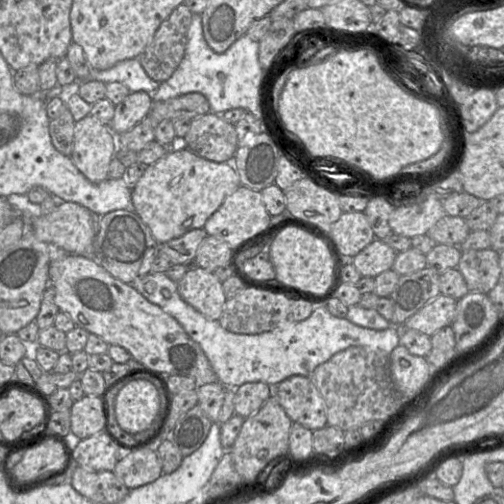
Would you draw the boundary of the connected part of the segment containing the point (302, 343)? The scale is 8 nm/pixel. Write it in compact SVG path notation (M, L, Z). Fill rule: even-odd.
M149 273L137 277L130 285L180 323L189 337L201 346L218 381L226 388L237 388L249 382L262 382L276 387L292 376L311 377L318 366L350 347L369 348L375 353L390 355L400 345L400 328L392 325L385 330L364 328L347 318L333 316L325 305L315 306L311 316L298 323L256 335L236 334L224 329L218 320L206 317L186 303L178 292L177 282L166 273ZM148 281L155 283L152 293L145 290Z

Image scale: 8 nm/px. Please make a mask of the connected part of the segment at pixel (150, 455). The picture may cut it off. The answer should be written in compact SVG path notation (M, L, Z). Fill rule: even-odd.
M155 447L123 453L114 474L130 490L154 482L162 475L161 460Z

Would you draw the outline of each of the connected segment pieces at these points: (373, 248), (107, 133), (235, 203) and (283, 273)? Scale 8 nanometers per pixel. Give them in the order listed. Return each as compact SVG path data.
M374 239L355 257L347 260L352 262L362 277L375 278L393 268L396 256L397 252L383 240Z
M87 115L74 125L73 150L70 158L77 169L91 182L100 183L108 179L108 167L118 149L117 136L109 126L103 125L95 117Z
M239 186L225 198L203 228L208 236L233 247L265 229L270 221L271 215L265 208L261 192Z
M286 226L272 240L270 261L276 279L315 294L323 294L332 280L334 261L326 244L318 237L295 226Z

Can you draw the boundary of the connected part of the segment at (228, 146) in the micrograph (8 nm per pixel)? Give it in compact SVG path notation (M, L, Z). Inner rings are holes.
M209 112L191 121L189 131L178 146L184 146L196 155L212 162L231 162L239 146L235 126L224 121L218 114Z

